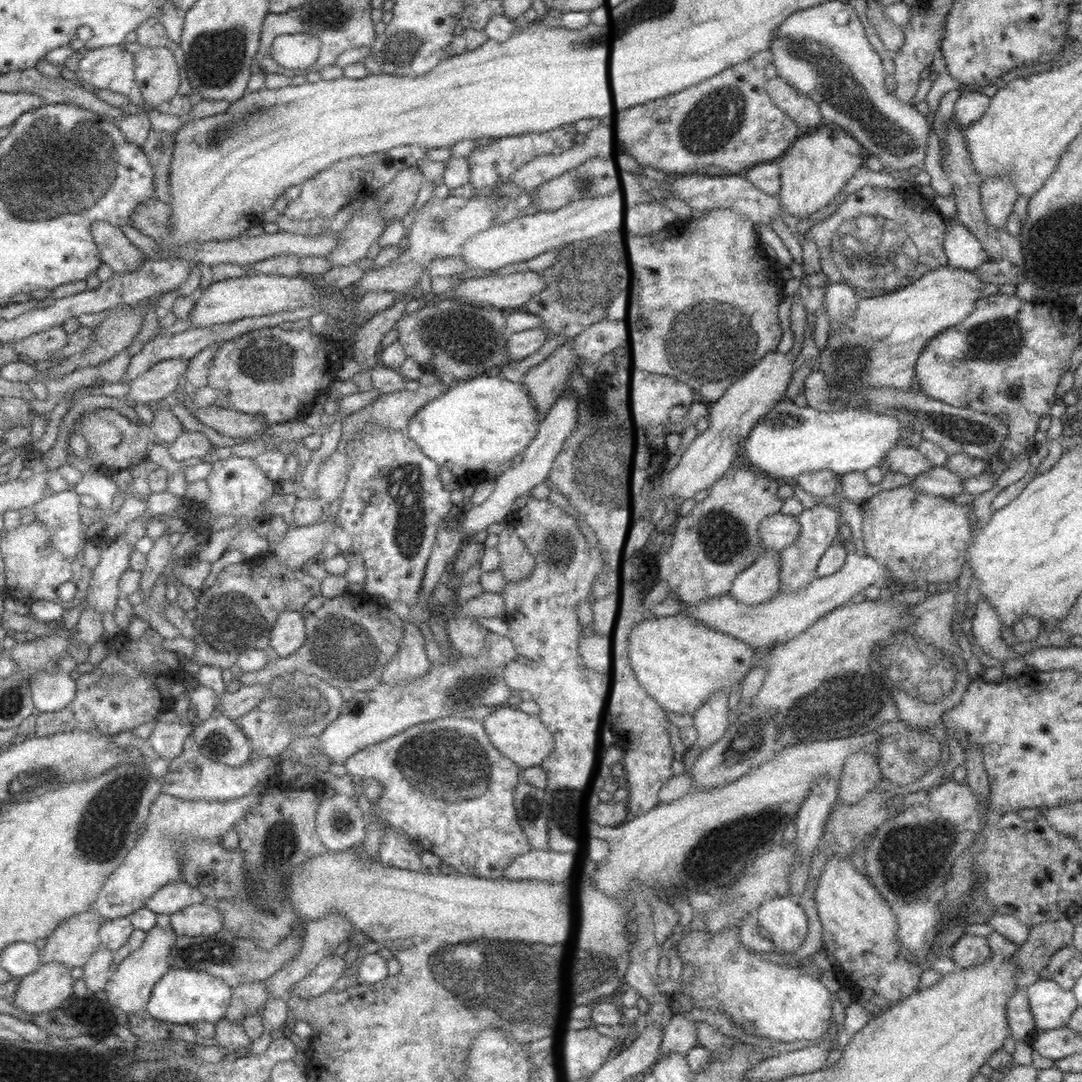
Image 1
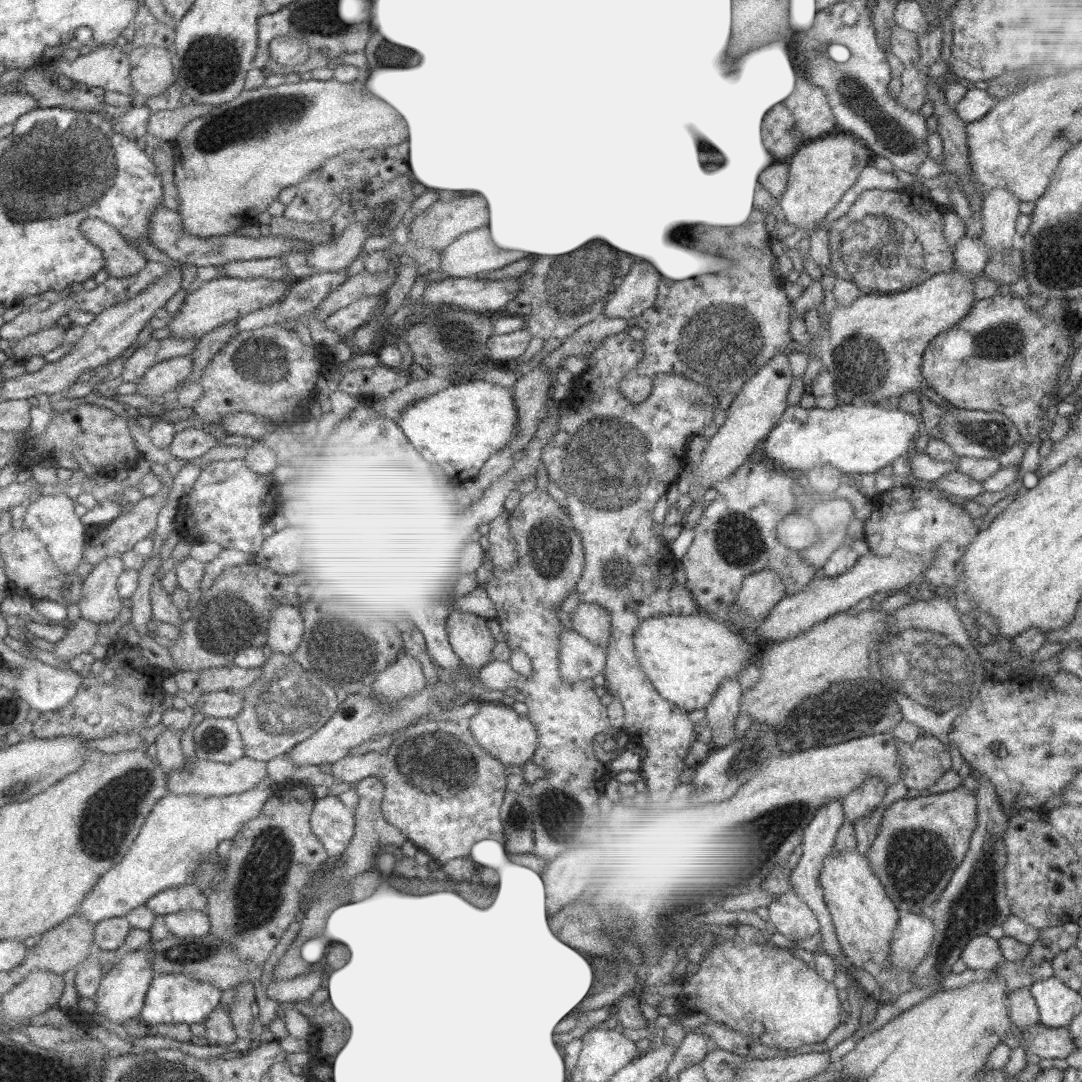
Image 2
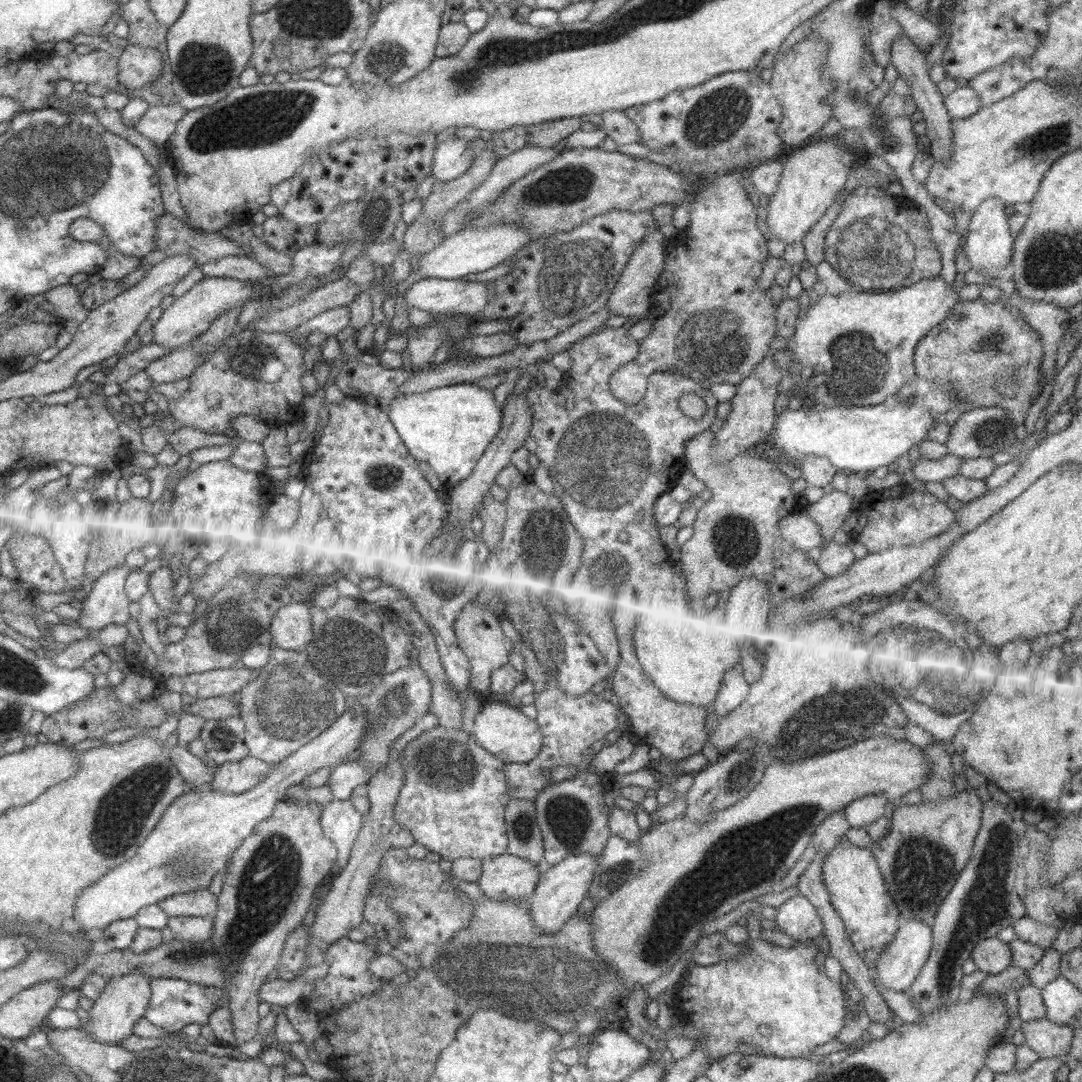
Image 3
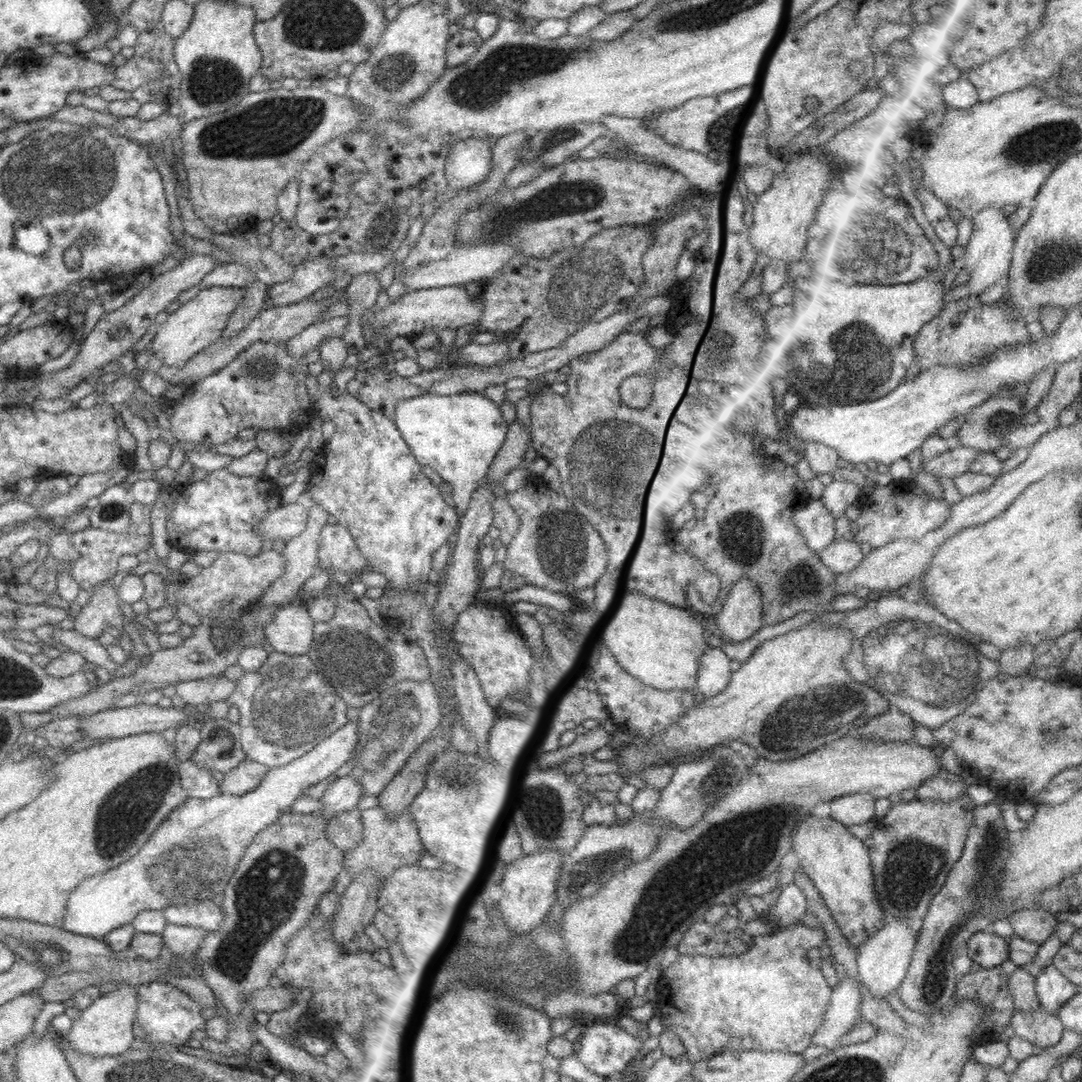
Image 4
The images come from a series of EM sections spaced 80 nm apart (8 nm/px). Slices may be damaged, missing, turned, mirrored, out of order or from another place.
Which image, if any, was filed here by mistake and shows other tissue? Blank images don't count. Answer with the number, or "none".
none

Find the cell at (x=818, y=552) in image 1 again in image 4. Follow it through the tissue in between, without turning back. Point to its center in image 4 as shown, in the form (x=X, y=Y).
(x=836, y=499)

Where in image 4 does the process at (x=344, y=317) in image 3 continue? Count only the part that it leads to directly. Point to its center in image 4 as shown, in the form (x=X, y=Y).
(x=303, y=344)

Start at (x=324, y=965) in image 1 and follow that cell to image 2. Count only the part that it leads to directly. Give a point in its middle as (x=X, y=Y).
(x=297, y=989)

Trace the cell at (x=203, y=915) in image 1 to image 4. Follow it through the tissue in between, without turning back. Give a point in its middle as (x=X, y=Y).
(x=182, y=940)

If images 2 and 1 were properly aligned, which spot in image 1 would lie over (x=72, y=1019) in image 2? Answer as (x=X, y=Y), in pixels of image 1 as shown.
(x=76, y=1019)

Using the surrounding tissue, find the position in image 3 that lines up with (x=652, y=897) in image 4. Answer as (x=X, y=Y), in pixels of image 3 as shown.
(x=667, y=907)

